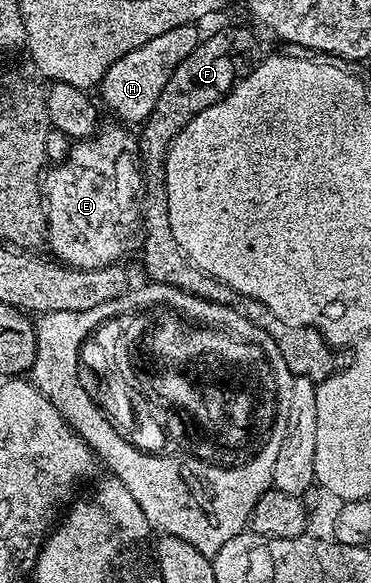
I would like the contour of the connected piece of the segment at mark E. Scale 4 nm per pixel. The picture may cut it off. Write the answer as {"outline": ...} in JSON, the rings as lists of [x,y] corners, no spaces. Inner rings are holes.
{"outline":[[[122,124],[116,126],[103,125],[91,138],[84,138],[73,143],[70,155],[63,160],[59,166],[51,165],[45,171],[44,177],[40,183],[42,187],[42,196],[46,204],[46,240],[45,245],[50,246],[50,250],[55,259],[64,266],[70,266],[73,270],[99,270],[105,266],[113,266],[123,261],[122,257],[126,254],[126,241],[134,234],[134,229],[138,226],[138,213],[142,210],[142,174],[138,171],[140,167],[140,155],[138,153],[138,144],[135,135],[129,134],[127,127]]]}

